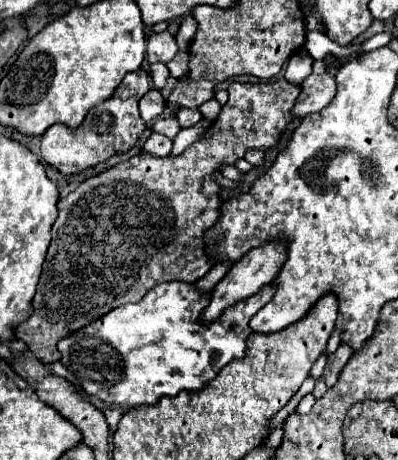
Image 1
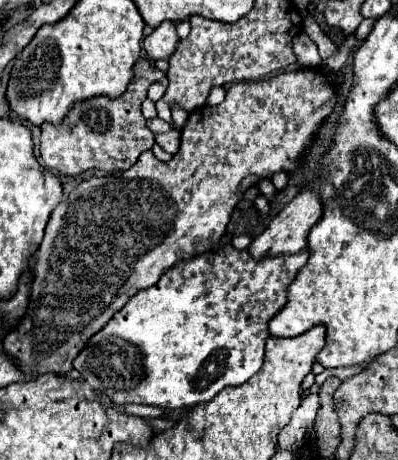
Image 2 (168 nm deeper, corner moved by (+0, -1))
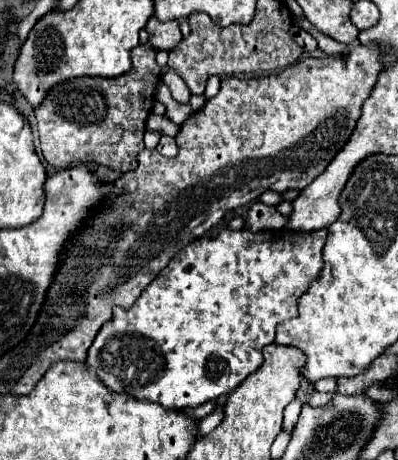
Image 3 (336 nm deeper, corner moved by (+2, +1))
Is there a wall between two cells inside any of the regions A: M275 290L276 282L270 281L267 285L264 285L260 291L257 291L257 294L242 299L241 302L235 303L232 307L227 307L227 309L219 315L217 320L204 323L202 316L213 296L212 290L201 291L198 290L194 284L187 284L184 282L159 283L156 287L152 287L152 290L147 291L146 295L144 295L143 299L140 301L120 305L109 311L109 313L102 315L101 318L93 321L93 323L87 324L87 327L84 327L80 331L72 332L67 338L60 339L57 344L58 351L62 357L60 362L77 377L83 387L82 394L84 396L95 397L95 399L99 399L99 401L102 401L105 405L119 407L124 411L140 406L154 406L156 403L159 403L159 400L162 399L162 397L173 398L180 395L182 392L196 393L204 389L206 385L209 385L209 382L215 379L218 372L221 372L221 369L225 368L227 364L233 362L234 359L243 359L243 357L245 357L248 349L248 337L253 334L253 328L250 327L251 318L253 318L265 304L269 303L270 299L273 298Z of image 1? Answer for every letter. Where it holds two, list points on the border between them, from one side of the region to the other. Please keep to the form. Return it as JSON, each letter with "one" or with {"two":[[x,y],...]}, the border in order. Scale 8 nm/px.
{"A":"one"}

